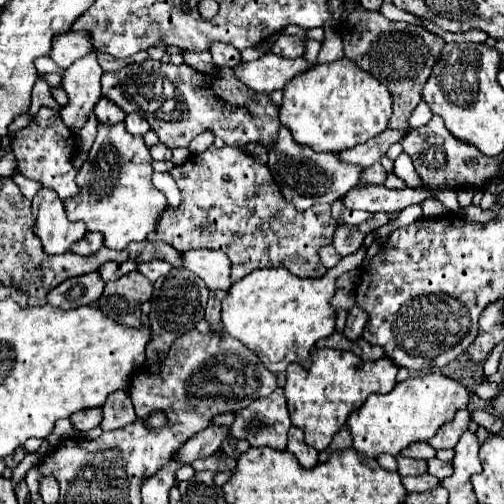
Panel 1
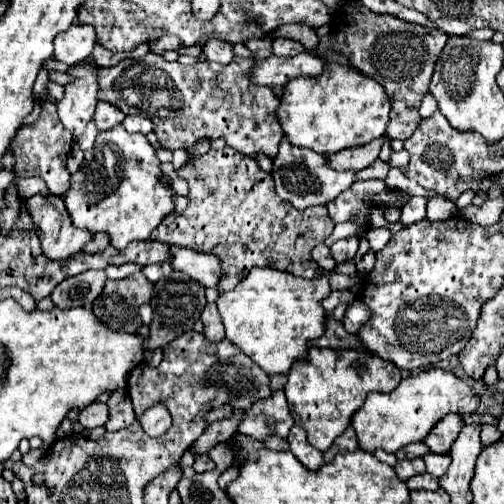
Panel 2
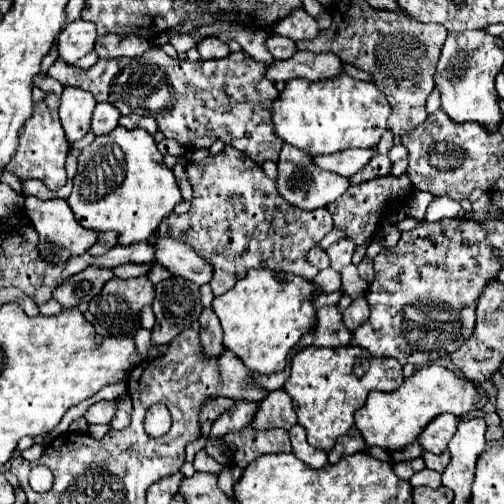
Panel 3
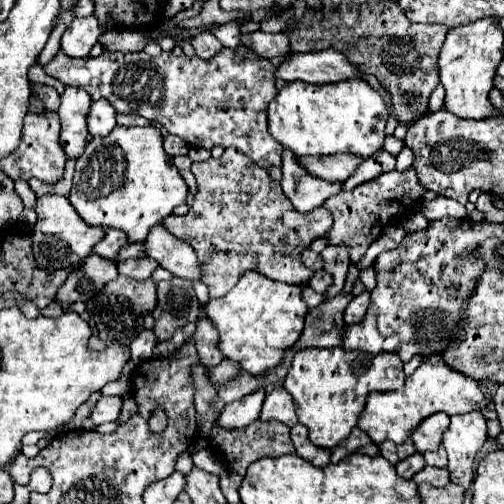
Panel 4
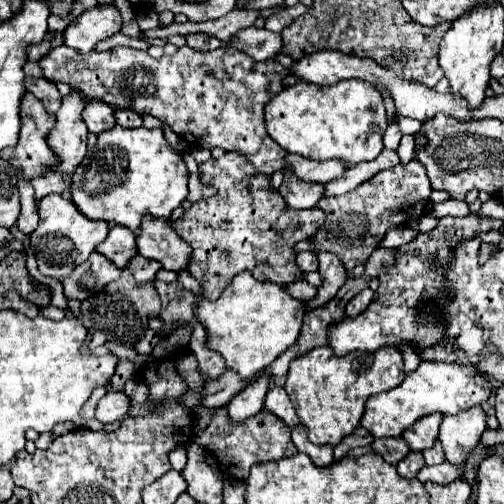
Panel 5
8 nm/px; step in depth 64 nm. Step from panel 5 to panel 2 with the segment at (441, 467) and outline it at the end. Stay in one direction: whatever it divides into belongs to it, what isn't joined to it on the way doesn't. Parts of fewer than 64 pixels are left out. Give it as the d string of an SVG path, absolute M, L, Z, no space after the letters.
M428 472L408 478L408 480L406 480L406 486L408 486L410 490L436 490L436 488L440 488L438 478L432 476L432 474L428 474Z

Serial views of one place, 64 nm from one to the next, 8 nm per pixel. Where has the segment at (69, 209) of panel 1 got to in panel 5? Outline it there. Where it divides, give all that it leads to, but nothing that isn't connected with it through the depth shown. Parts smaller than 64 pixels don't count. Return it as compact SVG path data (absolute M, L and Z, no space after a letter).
M114 126L112 130L98 136L96 146L88 150L86 158L78 164L78 168L72 174L72 202L76 208L90 220L102 220L102 222L114 222L120 226L130 228L136 236L140 232L140 222L144 216L152 218L168 218L174 208L178 208L186 196L188 196L188 170L176 154L160 128L122 128Z

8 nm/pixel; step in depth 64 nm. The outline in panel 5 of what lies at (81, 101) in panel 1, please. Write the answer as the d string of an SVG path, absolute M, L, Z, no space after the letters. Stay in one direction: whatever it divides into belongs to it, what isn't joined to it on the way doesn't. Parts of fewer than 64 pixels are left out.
M70 92L62 98L62 106L56 112L56 126L48 134L48 144L60 156L60 168L56 172L72 174L76 164L86 156L86 124L82 120L84 96L82 92Z

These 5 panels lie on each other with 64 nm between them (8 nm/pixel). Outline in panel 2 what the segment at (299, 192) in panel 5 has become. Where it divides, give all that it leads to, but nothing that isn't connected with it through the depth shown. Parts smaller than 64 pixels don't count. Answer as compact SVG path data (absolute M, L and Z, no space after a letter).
M284 136L280 140L278 154L272 160L272 178L276 182L276 192L284 202L290 202L298 210L306 210L310 206L326 206L332 202L340 192L348 190L348 186L354 182L354 170L336 170L328 164L326 156L320 156L318 152L312 152L310 148L296 148L288 142Z

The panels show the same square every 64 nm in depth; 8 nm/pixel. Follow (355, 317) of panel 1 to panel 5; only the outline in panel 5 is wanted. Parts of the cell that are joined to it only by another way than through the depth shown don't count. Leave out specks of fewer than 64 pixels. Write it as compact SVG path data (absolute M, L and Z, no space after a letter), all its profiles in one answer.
M370 288L362 290L360 294L356 294L356 296L346 304L346 318L354 318L354 316L362 314L362 312L368 308L368 304L372 302L372 296L374 296L374 292L372 292Z

